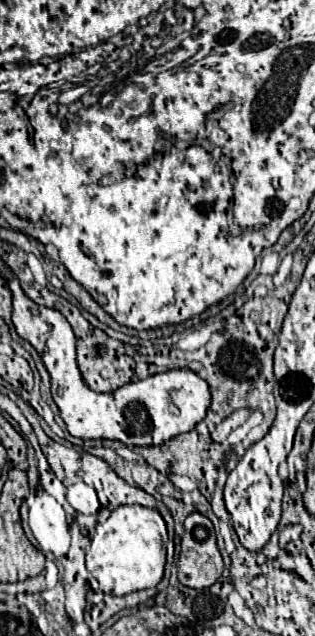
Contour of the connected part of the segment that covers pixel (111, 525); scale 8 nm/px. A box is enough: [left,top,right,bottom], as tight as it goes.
[87,506,167,596]

